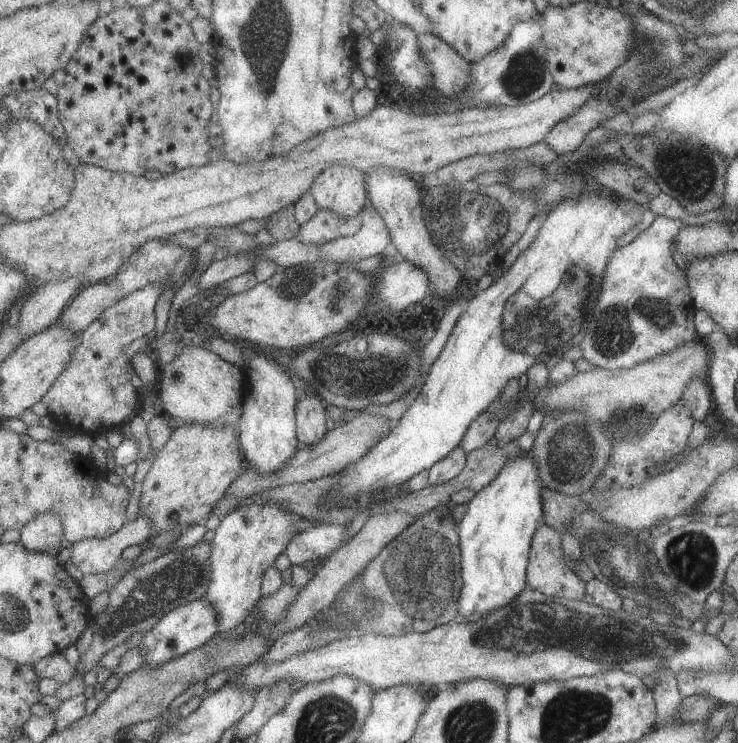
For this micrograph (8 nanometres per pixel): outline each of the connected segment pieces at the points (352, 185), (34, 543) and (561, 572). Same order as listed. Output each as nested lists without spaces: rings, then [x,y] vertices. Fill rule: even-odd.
[[[325,167],[313,179],[309,192],[318,208],[345,218],[359,215],[368,204],[364,173],[353,167]]]
[[[53,511],[35,515],[19,532],[18,541],[27,550],[45,553],[53,558],[56,558],[64,545],[62,526]]]
[[[544,522],[537,527],[530,542],[526,566],[526,586],[553,599],[581,601],[585,594],[585,583],[564,563],[564,552],[560,535]]]

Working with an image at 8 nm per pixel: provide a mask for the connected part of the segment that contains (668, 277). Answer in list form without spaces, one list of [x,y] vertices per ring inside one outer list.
[[[655,216],[654,220],[648,228],[639,232],[637,236],[629,244],[625,246],[617,247],[613,254],[610,256],[608,263],[606,264],[604,270],[604,277],[601,281],[601,288],[599,294],[597,295],[595,304],[589,309],[589,312],[584,315],[583,324],[583,340],[578,345],[582,350],[583,356],[589,363],[593,364],[595,367],[601,367],[602,369],[613,370],[613,369],[628,369],[640,362],[651,360],[654,356],[659,356],[673,350],[679,345],[688,343],[693,339],[697,338],[697,333],[693,328],[693,321],[691,319],[692,307],[691,307],[691,297],[689,294],[688,284],[686,281],[686,274],[683,270],[679,269],[673,258],[671,257],[671,243],[676,235],[676,232],[683,227],[681,219],[668,219],[665,217]]]

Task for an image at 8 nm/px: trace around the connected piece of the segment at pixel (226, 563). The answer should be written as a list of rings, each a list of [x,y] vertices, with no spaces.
[[[273,501],[241,505],[224,517],[210,541],[212,579],[203,597],[210,600],[218,614],[218,632],[228,631],[243,622],[260,599],[261,575],[283,553],[289,539],[303,529],[300,516]]]

